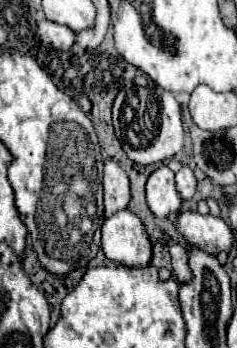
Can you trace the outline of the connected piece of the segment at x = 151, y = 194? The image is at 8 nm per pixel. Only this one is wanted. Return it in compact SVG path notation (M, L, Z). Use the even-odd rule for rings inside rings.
M160 166L156 172L150 174L146 182L146 202L152 214L158 218L168 218L180 212L182 200L176 192L174 172L168 166Z

